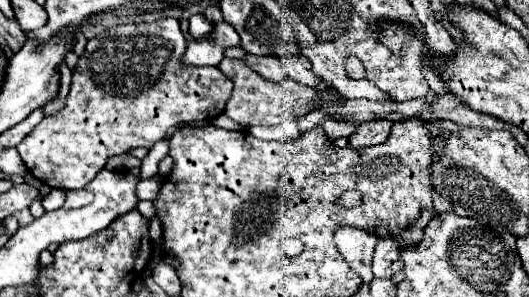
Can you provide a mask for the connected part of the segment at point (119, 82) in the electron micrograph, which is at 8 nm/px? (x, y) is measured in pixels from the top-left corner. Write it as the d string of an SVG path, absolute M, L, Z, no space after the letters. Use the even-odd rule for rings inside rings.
M161 19L153 23L129 23L111 27L87 41L85 57L73 69L73 83L63 111L45 117L19 145L17 151L29 173L41 183L57 189L81 189L97 171L101 171L109 157L127 153L133 147L151 149L163 139L167 129L185 121L211 121L223 113L225 103L233 91L233 81L221 69L183 69L179 59L185 53L185 37L177 19Z

